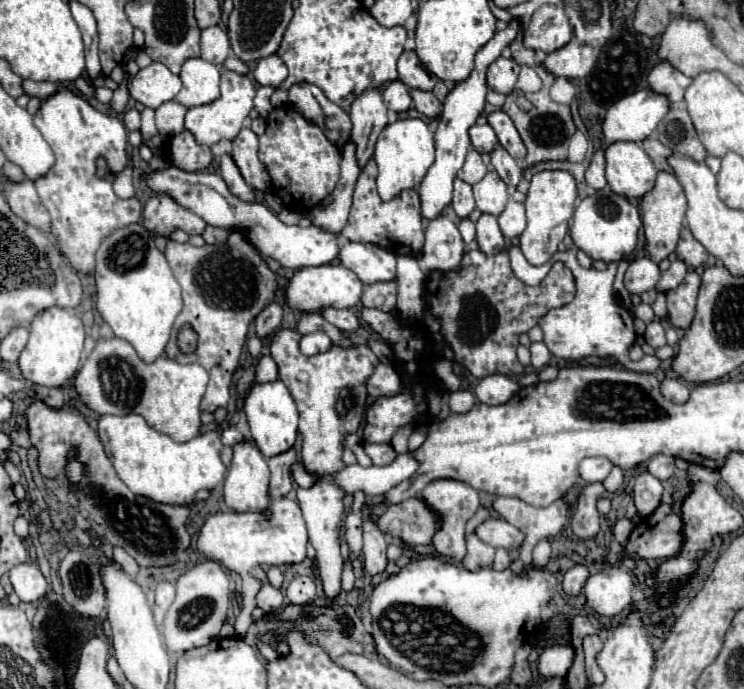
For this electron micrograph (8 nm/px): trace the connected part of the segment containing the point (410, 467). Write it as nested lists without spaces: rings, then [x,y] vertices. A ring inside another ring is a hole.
[[[402,426],[392,436],[391,444],[398,452],[398,458],[390,466],[370,466],[370,468],[362,468],[360,464],[346,466],[342,472],[336,474],[338,486],[342,486],[348,494],[362,490],[368,496],[382,496],[392,486],[410,478],[418,468],[418,462],[408,452],[408,438],[413,430],[412,426]]]

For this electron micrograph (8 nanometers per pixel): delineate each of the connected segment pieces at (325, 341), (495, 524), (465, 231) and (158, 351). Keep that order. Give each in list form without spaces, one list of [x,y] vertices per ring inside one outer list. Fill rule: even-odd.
[[[314,332],[314,334],[308,334],[308,336],[302,336],[300,340],[300,350],[304,354],[320,354],[320,352],[328,352],[332,348],[332,342],[330,338],[324,334],[324,332]]]
[[[488,518],[474,532],[482,542],[494,548],[520,548],[522,532],[502,518]]]
[[[466,218],[466,220],[462,220],[460,222],[460,234],[462,234],[462,240],[466,242],[466,244],[470,244],[474,238],[476,238],[476,230],[474,230],[474,224]]]
[[[130,224],[106,236],[96,252],[96,310],[122,340],[130,340],[142,360],[164,354],[172,324],[182,310],[182,290],[164,254],[154,246],[154,234],[142,224]]]

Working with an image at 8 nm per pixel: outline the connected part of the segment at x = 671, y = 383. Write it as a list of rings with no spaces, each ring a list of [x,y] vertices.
[[[666,378],[666,380],[662,382],[660,390],[662,390],[662,396],[664,396],[666,400],[676,402],[676,404],[686,402],[686,400],[688,400],[688,394],[690,394],[690,390],[688,390],[684,384],[680,384],[678,380],[674,380],[674,378]]]

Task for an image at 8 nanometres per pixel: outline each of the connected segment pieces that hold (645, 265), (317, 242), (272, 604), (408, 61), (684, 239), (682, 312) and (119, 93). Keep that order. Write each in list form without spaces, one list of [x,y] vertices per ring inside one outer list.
[[[634,258],[626,270],[624,286],[630,294],[644,294],[656,288],[660,280],[660,268],[650,258]]]
[[[170,166],[166,170],[152,172],[146,178],[146,182],[154,192],[166,192],[166,194],[174,196],[174,200],[178,200],[178,204],[182,204],[184,208],[190,208],[194,214],[202,216],[202,220],[210,226],[220,226],[226,230],[244,228],[248,232],[252,244],[262,252],[262,256],[274,258],[286,268],[296,270],[296,268],[304,268],[304,266],[324,266],[324,264],[334,262],[340,254],[338,234],[328,232],[314,224],[310,224],[308,228],[300,228],[300,226],[288,226],[288,224],[280,222],[268,206],[258,204],[258,202],[244,202],[244,200],[238,200],[236,196],[232,196],[228,192],[226,182],[220,178],[220,174],[184,172],[180,168]]]
[[[268,582],[260,588],[256,599],[257,606],[262,608],[262,610],[266,610],[268,614],[270,614],[270,612],[278,612],[278,610],[284,608],[285,596],[283,592],[271,584],[268,584]]]
[[[404,50],[400,60],[398,60],[398,78],[412,90],[432,90],[434,88],[434,80],[432,76],[424,70],[424,66],[420,64],[418,56],[414,50]]]
[[[682,228],[682,234],[680,234],[680,242],[678,242],[678,248],[676,248],[676,256],[678,260],[686,262],[690,268],[698,268],[706,262],[708,258],[708,252],[706,248],[692,236],[692,232],[688,228]]]
[[[690,270],[678,288],[666,292],[668,320],[672,322],[672,326],[682,330],[690,328],[696,310],[698,288],[700,288],[700,276],[694,270]]]
[[[124,72],[124,80],[120,82],[118,90],[114,90],[114,96],[112,96],[110,106],[116,112],[124,112],[126,110],[126,104],[128,104],[128,98],[130,98],[130,94],[128,94],[128,80],[130,80],[130,76],[128,76],[128,72]]]

